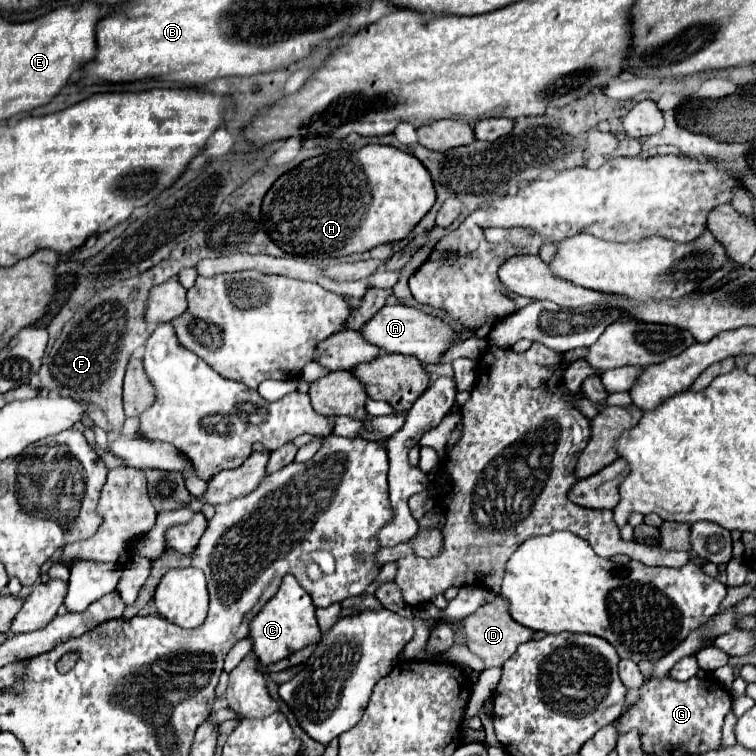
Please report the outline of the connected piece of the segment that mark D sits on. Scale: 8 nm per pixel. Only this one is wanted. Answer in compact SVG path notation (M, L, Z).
M496 598L494 602L488 602L480 606L474 614L470 614L466 620L462 620L464 634L466 634L466 646L470 652L474 652L478 658L482 658L486 668L492 666L504 666L504 662L516 652L518 644L528 642L534 638L534 632L516 624L508 614L508 602L504 598Z

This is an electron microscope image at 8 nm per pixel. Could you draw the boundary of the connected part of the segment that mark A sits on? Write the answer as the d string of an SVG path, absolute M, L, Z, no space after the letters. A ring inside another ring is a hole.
M394 304L394 306L382 306L362 328L360 334L364 340L370 344L378 346L384 352L398 352L398 354L408 354L418 358L422 364L436 364L440 354L448 350L450 342L454 340L452 328L444 324L440 318L424 314L416 308L404 306L404 304Z

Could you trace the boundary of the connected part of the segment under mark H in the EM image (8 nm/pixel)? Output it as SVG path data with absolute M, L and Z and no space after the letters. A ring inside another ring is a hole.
M370 144L370 146L362 146L360 150L336 150L336 152L328 152L328 154L320 154L316 158L308 158L304 160L304 164L292 168L290 172L286 172L284 176L280 176L272 188L268 190L268 194L264 196L262 200L262 224L264 224L264 230L266 234L272 238L274 244L278 244L286 254L294 254L294 256L306 256L306 258L320 258L320 260L326 260L326 258L342 258L342 256L348 256L348 254L356 254L356 252L368 252L372 250L374 246L380 246L380 244L388 244L388 242L398 242L402 238L406 238L412 228L422 220L422 216L432 208L436 200L436 192L434 192L434 186L432 186L432 178L430 174L422 168L420 160L414 158L412 154L408 152L402 152L394 146L380 146L380 144Z

